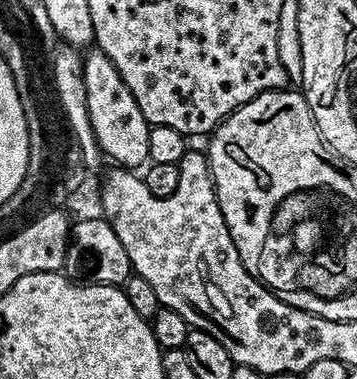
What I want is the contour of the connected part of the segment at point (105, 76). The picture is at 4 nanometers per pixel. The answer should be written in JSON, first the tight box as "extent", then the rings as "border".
{"extent":[83,50,149,170],"border":[[[98,50],[91,52],[93,53],[87,53],[83,59],[83,74],[86,110],[89,112],[94,138],[101,153],[105,157],[108,155],[113,165],[129,170],[139,169],[139,164],[144,166],[149,163],[149,122],[142,114],[142,110],[138,110],[138,102],[134,102],[134,94],[130,94],[130,86],[126,86],[126,82],[122,81],[114,64]]]}

